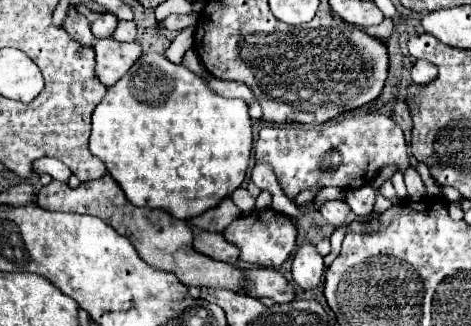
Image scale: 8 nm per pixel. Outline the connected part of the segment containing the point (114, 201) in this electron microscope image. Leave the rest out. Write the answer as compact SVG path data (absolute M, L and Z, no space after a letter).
M110 175L80 183L80 187L76 189L72 189L68 183L52 181L50 185L40 189L36 203L40 203L40 207L46 207L50 211L70 211L70 213L86 213L100 217L104 223L114 227L114 231L124 235L148 265L152 265L154 269L174 273L188 287L196 285L196 287L240 291L242 273L238 267L222 261L214 261L200 253L196 255L196 251L192 249L192 227L188 221L176 219L170 213L164 213L162 209L134 207L122 193L120 185Z

